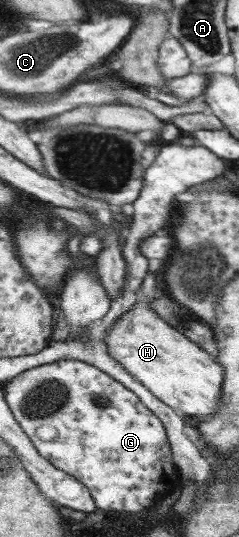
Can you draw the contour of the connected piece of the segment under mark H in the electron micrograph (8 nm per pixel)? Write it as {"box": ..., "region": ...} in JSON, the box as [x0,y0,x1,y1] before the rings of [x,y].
{"box":[104,264,222,419],"region":[[[154,264],[144,275],[140,285],[142,301],[134,304],[106,331],[104,344],[107,354],[115,359],[134,379],[137,379],[152,395],[181,415],[198,419],[212,417],[220,411],[222,395],[222,364],[210,361],[208,352],[194,341],[190,341],[182,332],[175,329],[156,315],[148,303],[154,299],[154,273],[158,271]]]}

